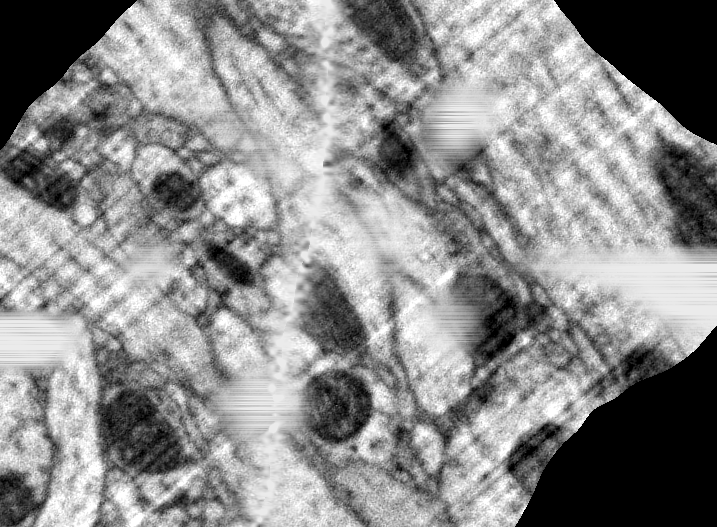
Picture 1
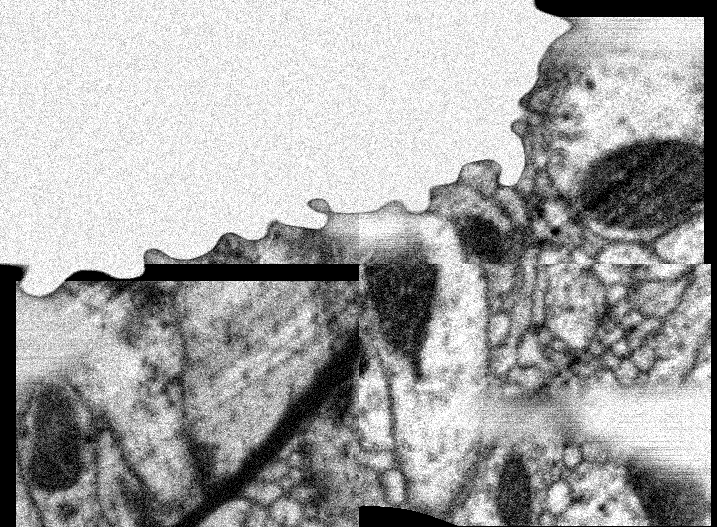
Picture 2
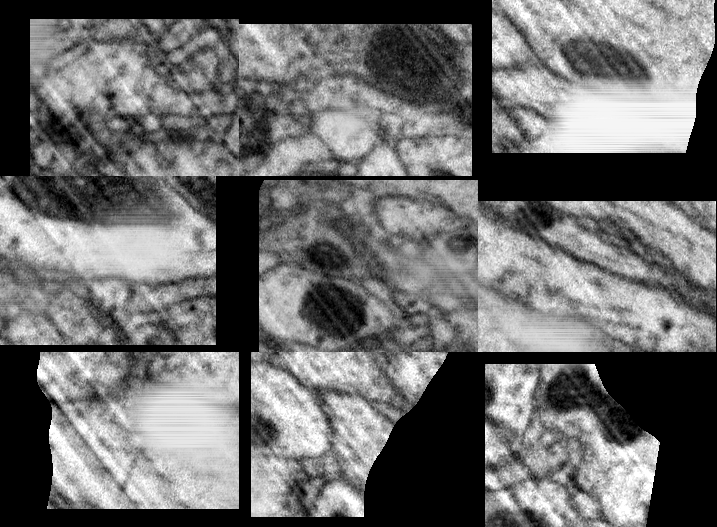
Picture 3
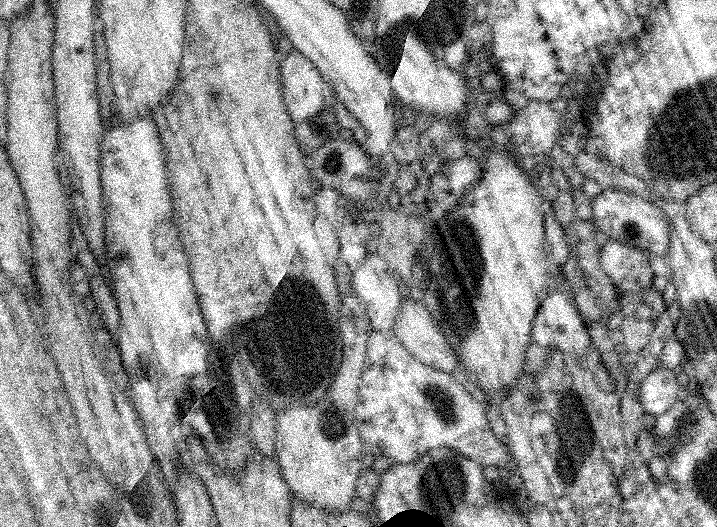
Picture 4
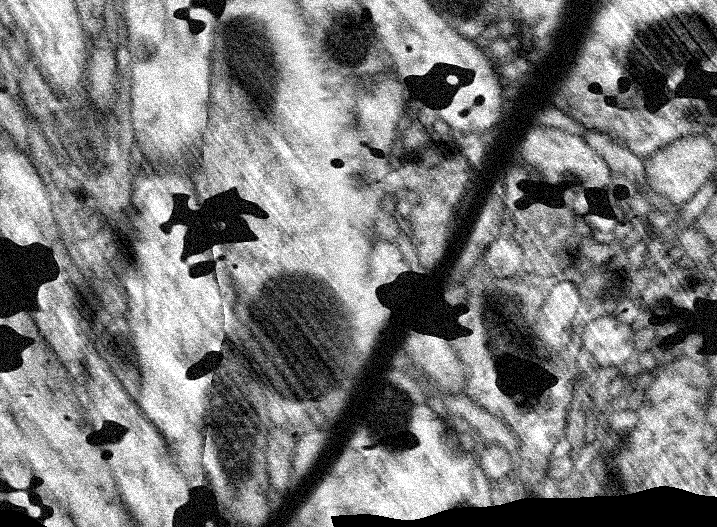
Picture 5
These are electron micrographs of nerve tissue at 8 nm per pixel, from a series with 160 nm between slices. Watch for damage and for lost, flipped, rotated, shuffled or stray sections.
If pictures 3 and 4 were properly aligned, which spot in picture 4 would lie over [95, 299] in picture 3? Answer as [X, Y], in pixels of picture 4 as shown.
[566, 312]

